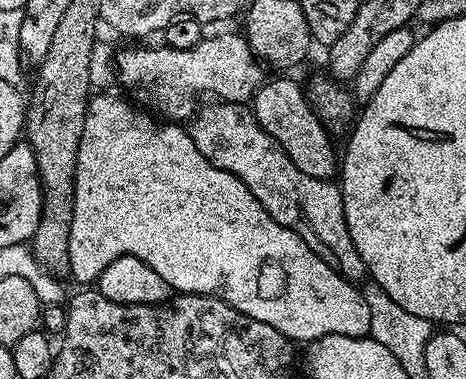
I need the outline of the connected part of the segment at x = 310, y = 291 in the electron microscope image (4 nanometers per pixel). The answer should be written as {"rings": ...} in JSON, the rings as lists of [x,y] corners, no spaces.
{"rings":[[[99,95],[87,104],[87,116],[83,126],[83,138],[79,141],[79,152],[75,162],[75,196],[73,197],[73,225],[69,229],[69,275],[75,278],[79,285],[91,285],[98,280],[99,275],[109,265],[109,261],[117,261],[117,257],[132,255],[141,257],[149,265],[149,269],[154,269],[160,277],[165,277],[167,284],[179,293],[188,295],[212,295],[214,299],[225,301],[233,305],[241,313],[249,317],[257,317],[257,321],[265,321],[265,325],[273,325],[277,333],[281,333],[286,339],[292,341],[310,341],[320,339],[326,335],[344,335],[345,337],[364,338],[371,330],[371,314],[367,300],[363,298],[362,290],[352,280],[338,275],[309,245],[305,245],[303,238],[273,221],[269,213],[253,197],[253,193],[238,179],[233,177],[233,173],[225,173],[225,169],[217,169],[193,145],[190,130],[181,128],[171,121],[158,121],[154,123],[150,119],[152,116],[146,110],[140,109],[134,102],[126,98],[118,99],[115,95]]]}

